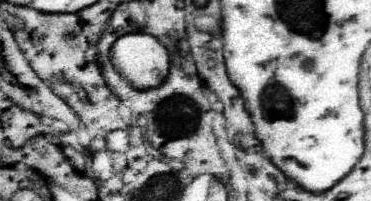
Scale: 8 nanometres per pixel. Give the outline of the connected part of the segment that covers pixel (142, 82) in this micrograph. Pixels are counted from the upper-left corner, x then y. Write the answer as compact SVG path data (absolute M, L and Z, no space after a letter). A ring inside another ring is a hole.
M129 33L111 47L115 69L137 89L151 89L165 81L169 73L167 49L147 33Z

